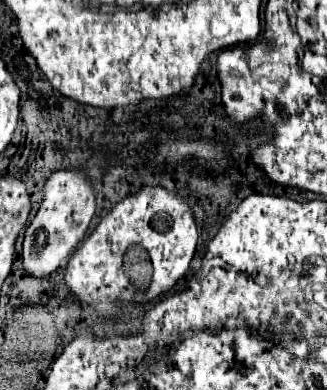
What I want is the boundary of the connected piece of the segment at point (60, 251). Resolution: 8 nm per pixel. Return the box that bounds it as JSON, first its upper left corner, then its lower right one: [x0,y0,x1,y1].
[23,170,97,278]

